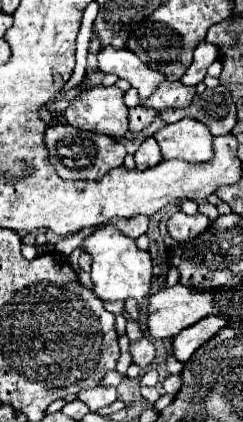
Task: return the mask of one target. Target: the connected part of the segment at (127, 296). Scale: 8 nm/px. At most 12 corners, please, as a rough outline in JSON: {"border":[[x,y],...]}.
{"border":[[113,226],[87,236],[103,302],[151,292],[153,260]]}

